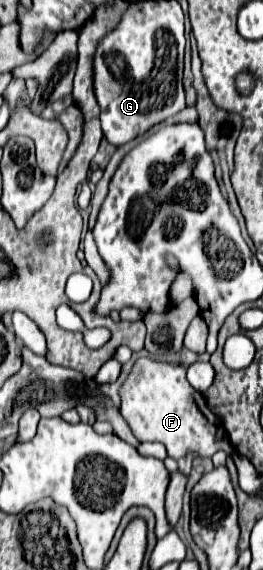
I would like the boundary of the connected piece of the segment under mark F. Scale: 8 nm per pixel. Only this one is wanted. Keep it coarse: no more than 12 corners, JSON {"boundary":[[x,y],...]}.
{"boundary":[[139,358],[121,414],[139,442],[231,454],[219,418],[179,364]]}

